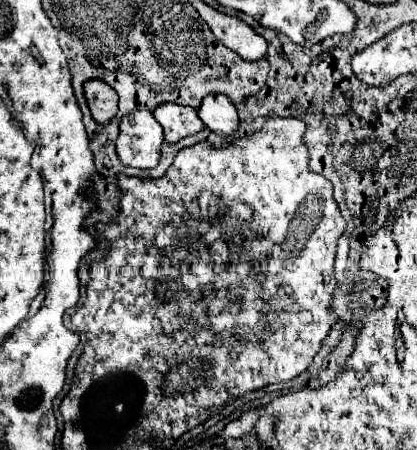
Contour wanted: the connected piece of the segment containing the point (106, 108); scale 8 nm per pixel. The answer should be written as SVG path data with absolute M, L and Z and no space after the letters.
M89 79L83 85L87 107L99 125L109 123L117 113L117 93L101 79Z

